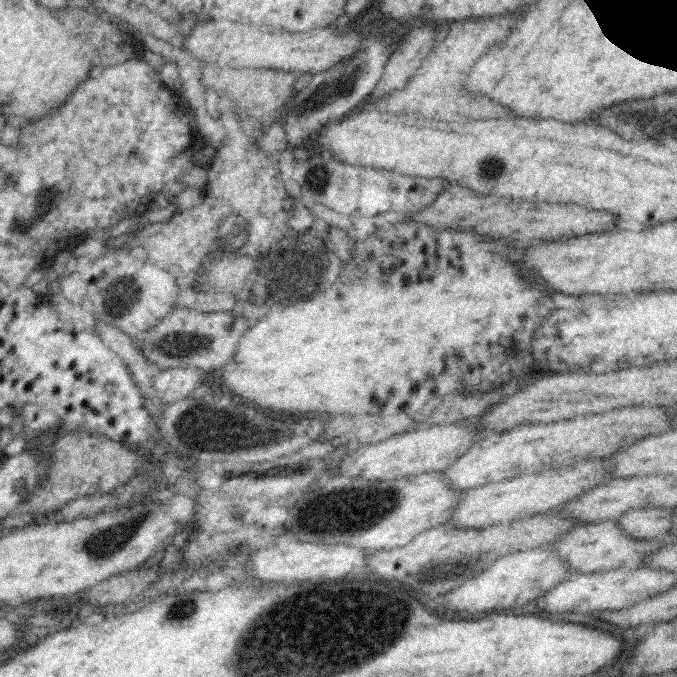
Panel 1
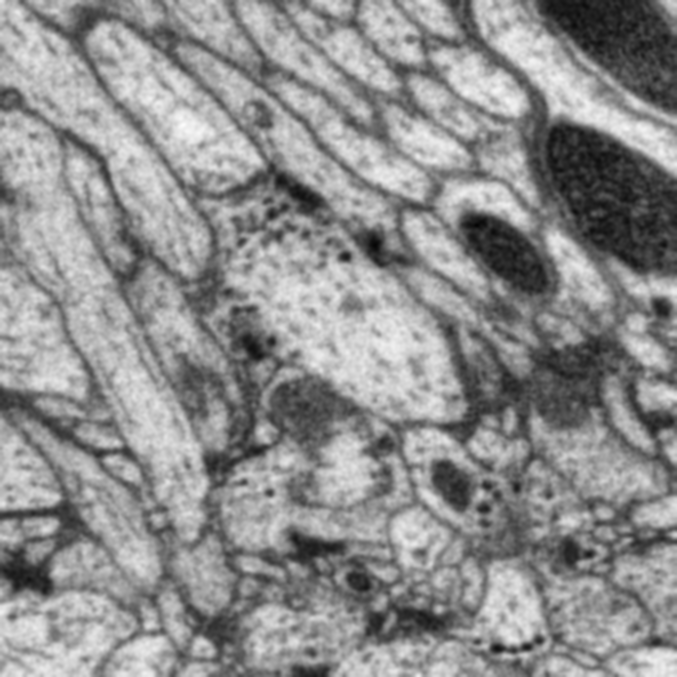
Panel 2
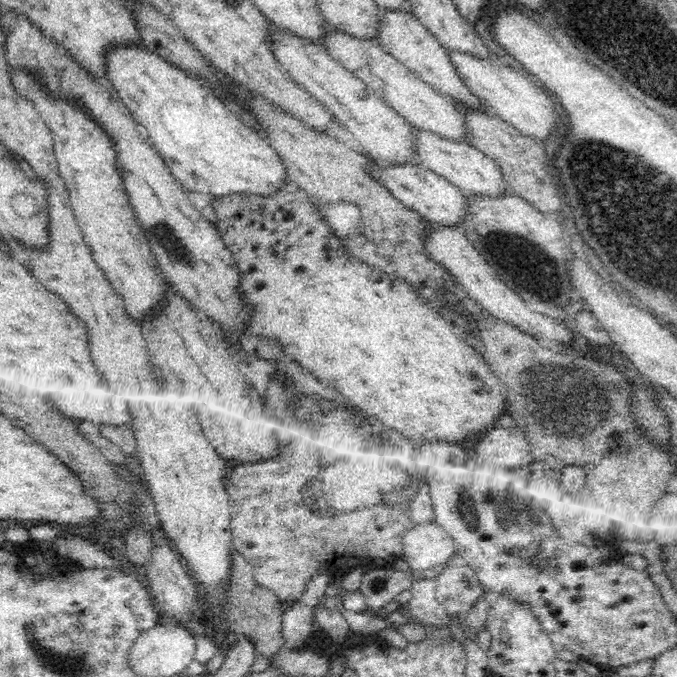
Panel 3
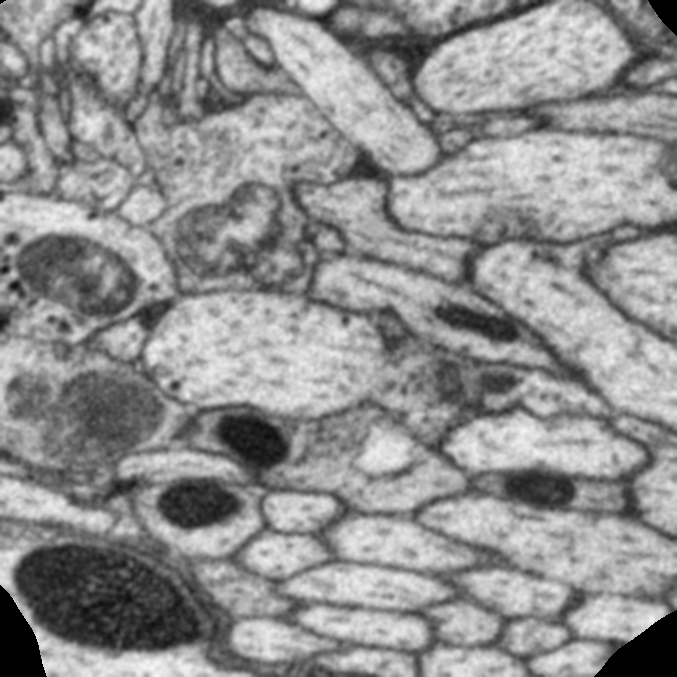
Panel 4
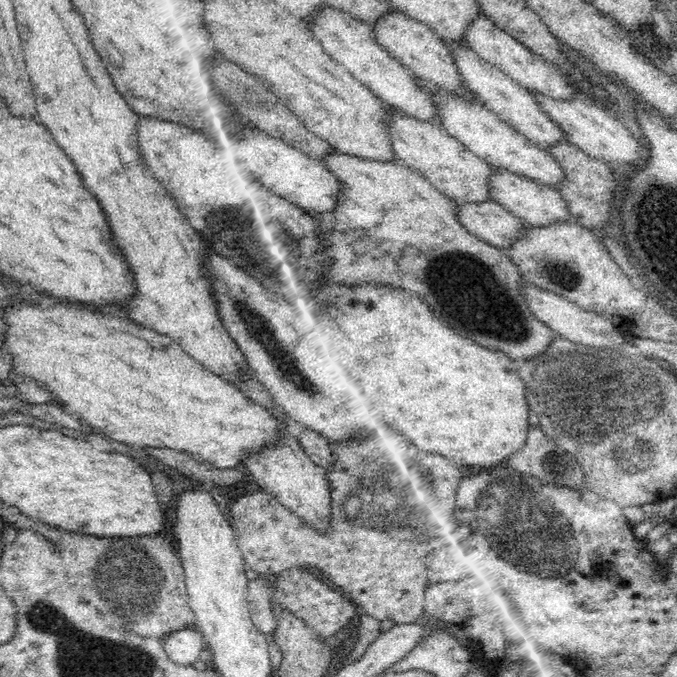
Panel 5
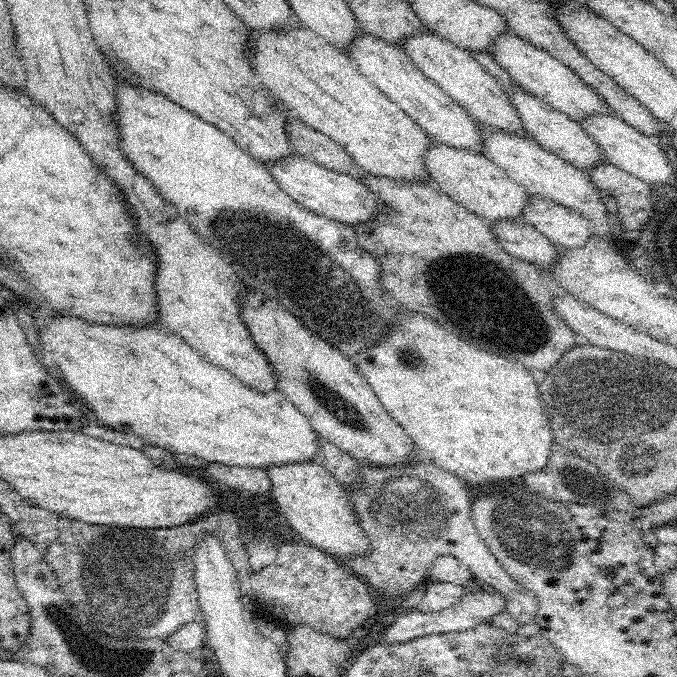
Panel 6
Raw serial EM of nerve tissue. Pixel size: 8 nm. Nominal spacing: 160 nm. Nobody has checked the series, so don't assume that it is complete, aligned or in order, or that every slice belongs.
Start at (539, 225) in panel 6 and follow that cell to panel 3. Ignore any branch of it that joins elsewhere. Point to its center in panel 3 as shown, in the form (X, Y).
(469, 169)

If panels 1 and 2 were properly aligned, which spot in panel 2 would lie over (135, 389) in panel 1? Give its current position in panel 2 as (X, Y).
(492, 469)

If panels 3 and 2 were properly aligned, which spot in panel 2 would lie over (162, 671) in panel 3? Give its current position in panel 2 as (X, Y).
(157, 670)

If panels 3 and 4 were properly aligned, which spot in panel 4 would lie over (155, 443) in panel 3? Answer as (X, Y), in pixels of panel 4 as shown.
(443, 151)

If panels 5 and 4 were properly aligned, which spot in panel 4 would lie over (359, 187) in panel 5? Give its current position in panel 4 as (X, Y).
(396, 475)

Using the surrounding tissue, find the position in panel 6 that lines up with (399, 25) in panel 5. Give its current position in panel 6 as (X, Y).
(402, 30)

